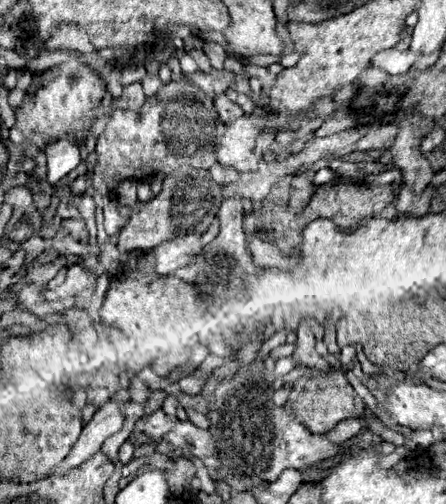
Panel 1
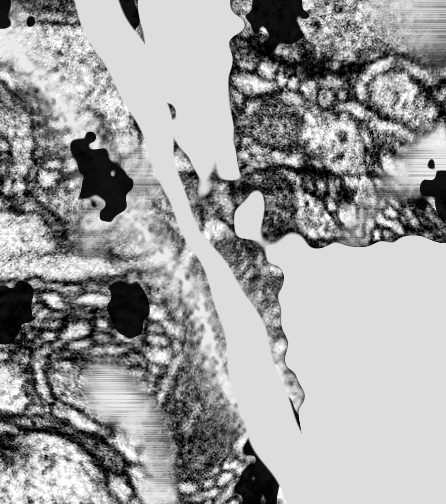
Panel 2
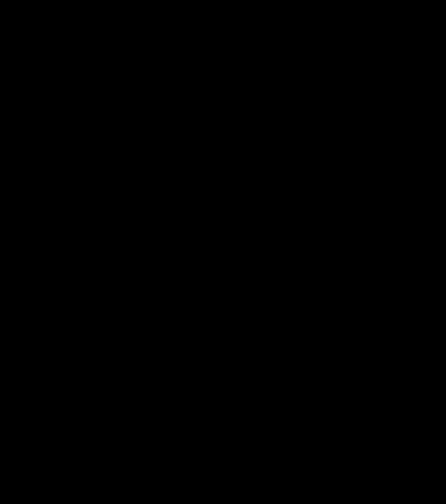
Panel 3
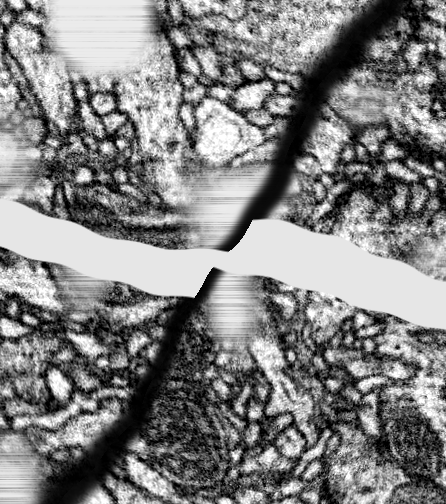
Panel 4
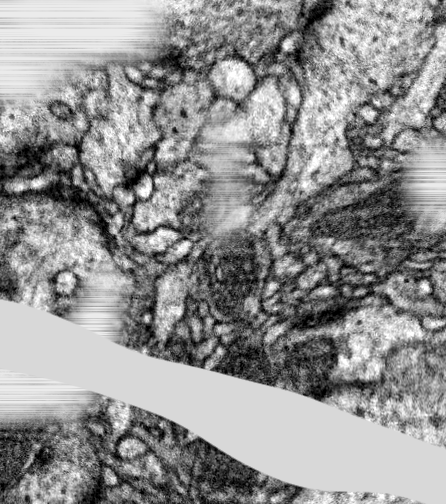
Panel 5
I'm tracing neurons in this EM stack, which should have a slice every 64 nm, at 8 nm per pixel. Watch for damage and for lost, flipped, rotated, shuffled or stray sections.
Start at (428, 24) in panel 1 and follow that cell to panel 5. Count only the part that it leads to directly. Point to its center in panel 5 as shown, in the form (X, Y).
(411, 112)

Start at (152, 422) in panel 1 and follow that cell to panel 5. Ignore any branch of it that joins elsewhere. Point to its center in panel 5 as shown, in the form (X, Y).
(133, 447)

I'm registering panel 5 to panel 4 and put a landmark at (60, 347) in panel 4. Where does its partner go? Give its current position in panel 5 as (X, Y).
(413, 265)

